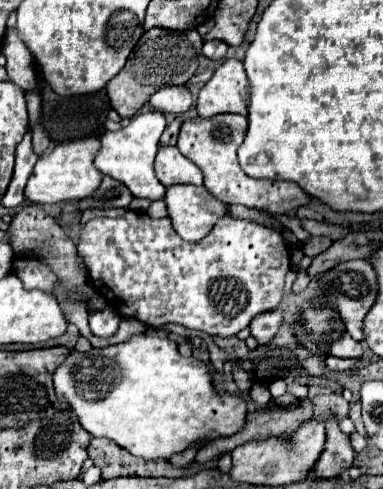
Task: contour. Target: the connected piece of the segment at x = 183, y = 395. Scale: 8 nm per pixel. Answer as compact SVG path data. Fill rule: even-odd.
M151 328L149 332L133 334L129 340L105 348L91 348L89 352L71 350L65 362L53 372L53 384L57 398L71 406L79 418L79 424L91 436L109 438L121 448L129 450L133 456L145 460L171 458L201 438L209 442L219 436L231 436L241 430L247 414L247 406L243 412L245 400L241 396L233 396L229 392L217 394L213 390L211 374L205 362L183 358L171 338L161 336Z

